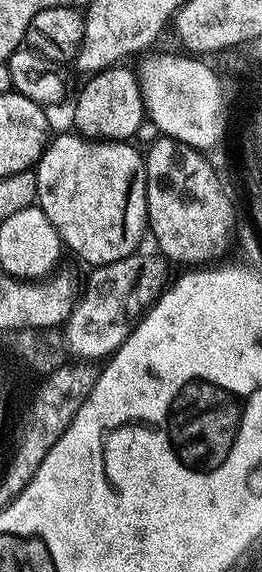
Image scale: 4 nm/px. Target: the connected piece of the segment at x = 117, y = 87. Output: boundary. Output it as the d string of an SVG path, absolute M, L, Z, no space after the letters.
M110 66L86 79L88 81L79 93L72 113L73 128L79 136L106 141L128 141L133 138L140 123L145 120L145 105L137 74L126 67Z

